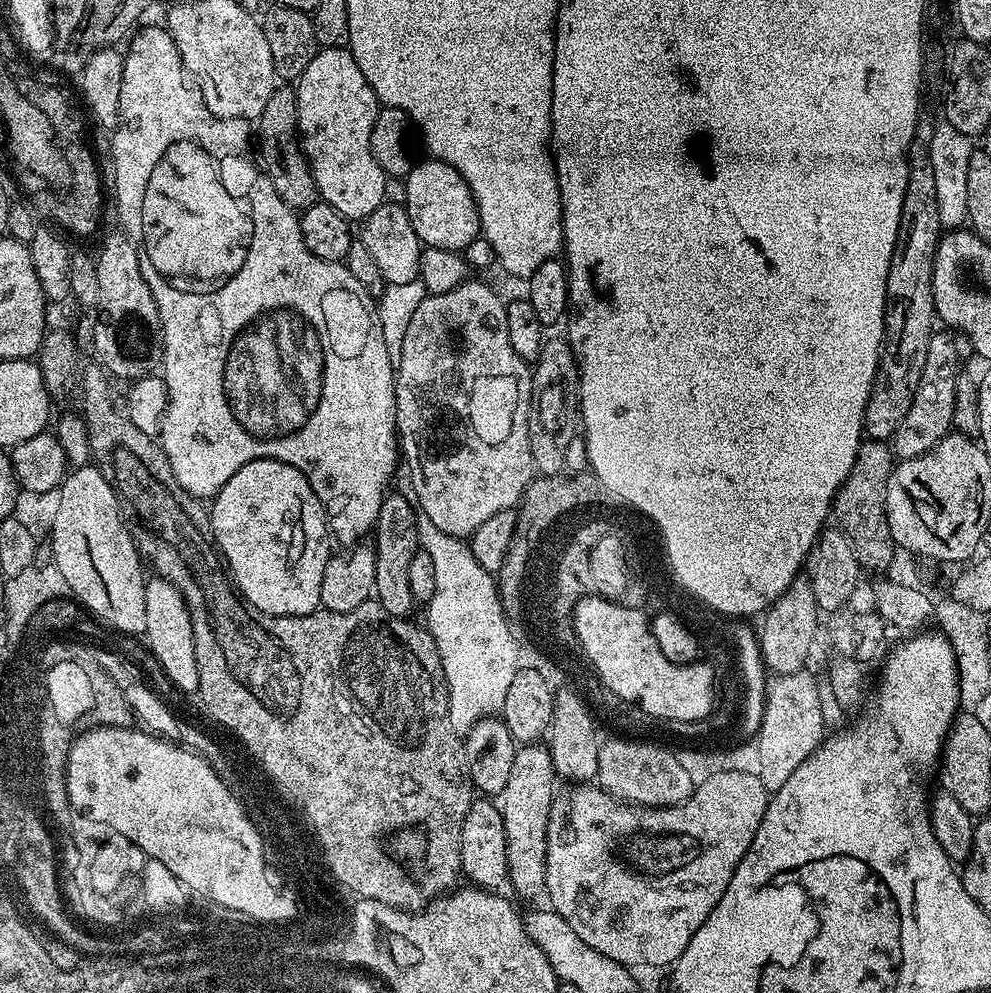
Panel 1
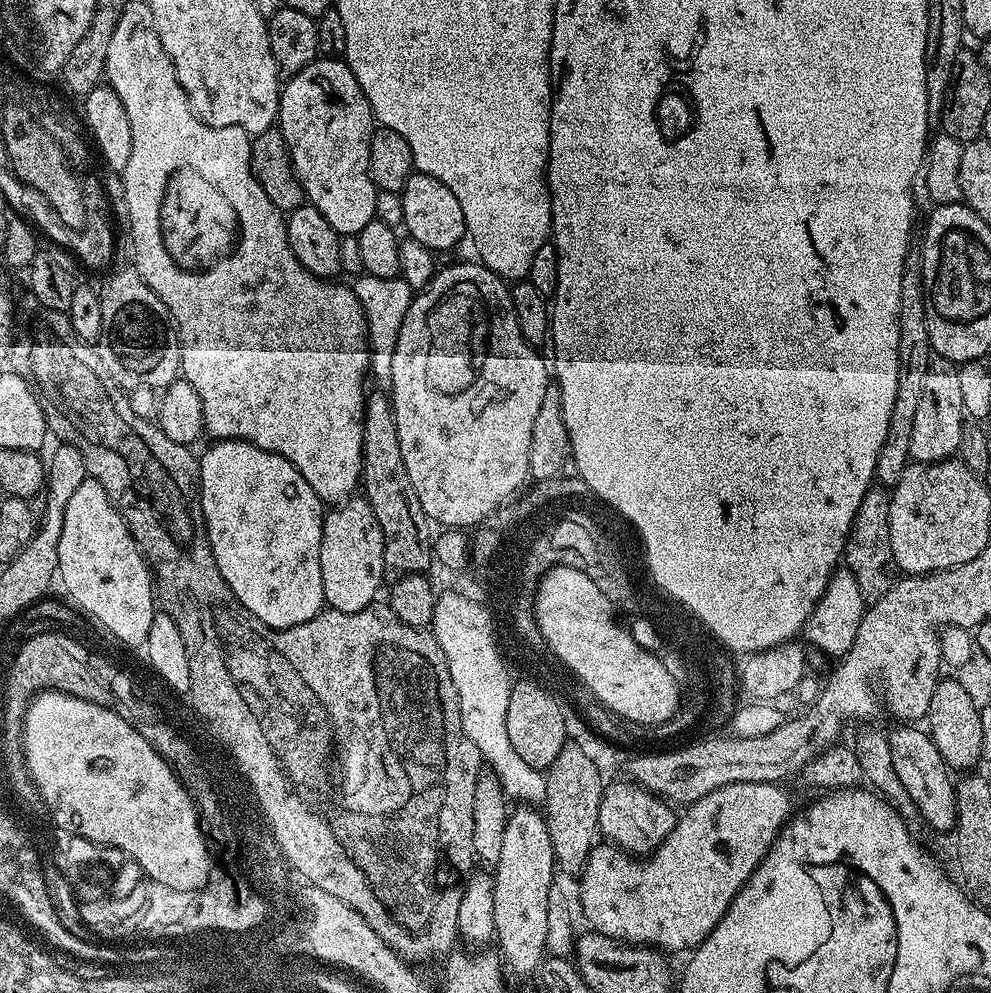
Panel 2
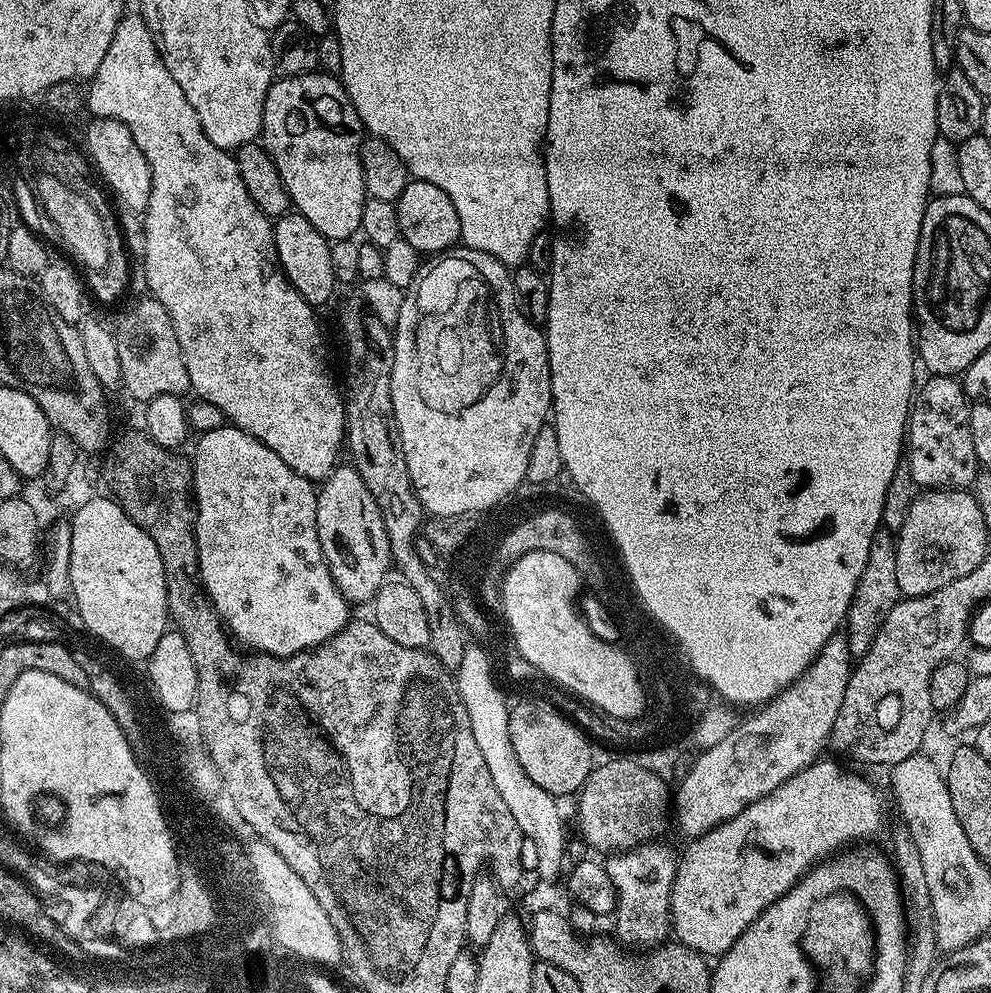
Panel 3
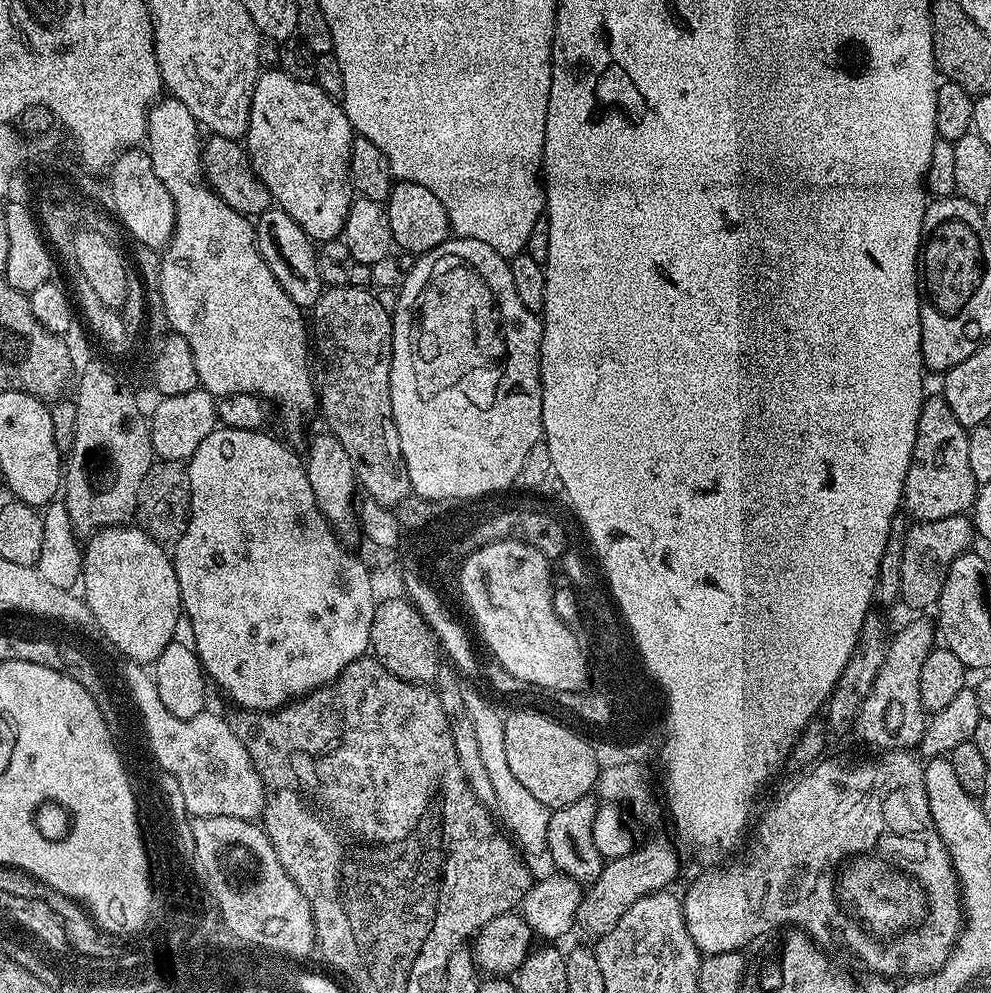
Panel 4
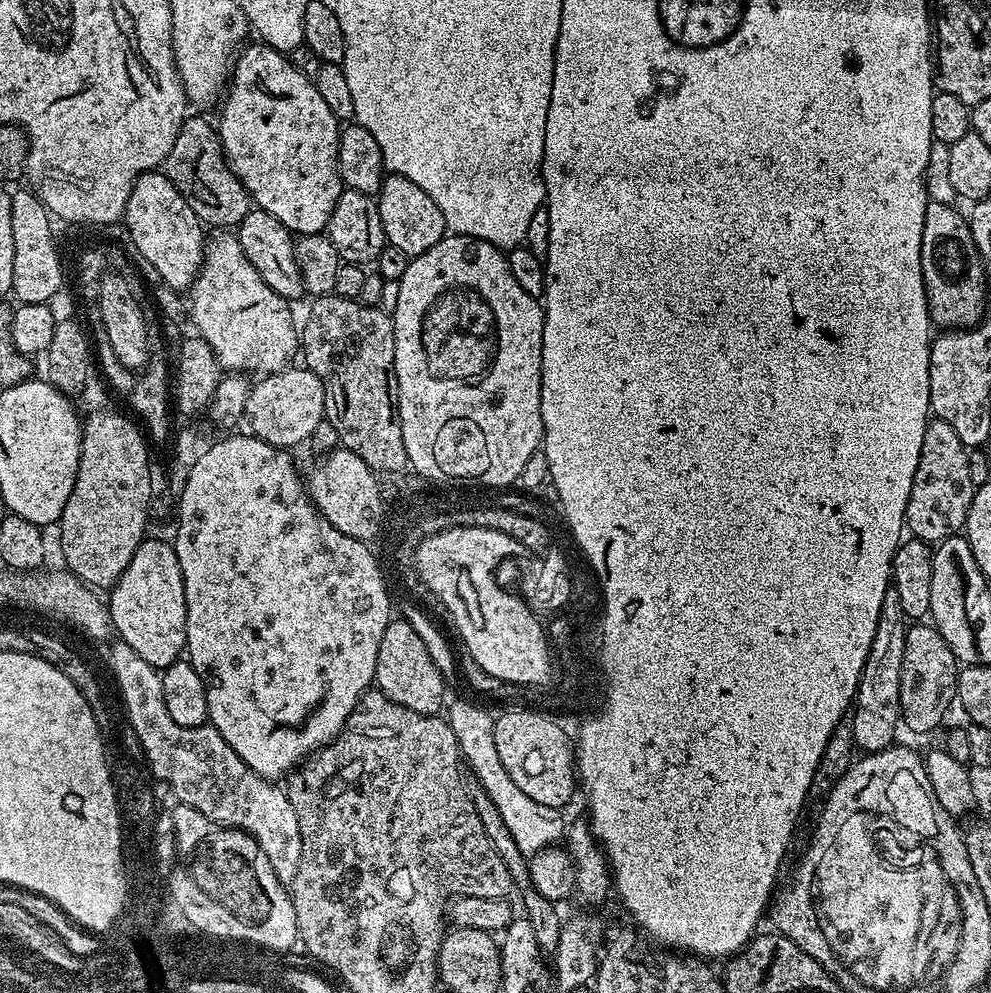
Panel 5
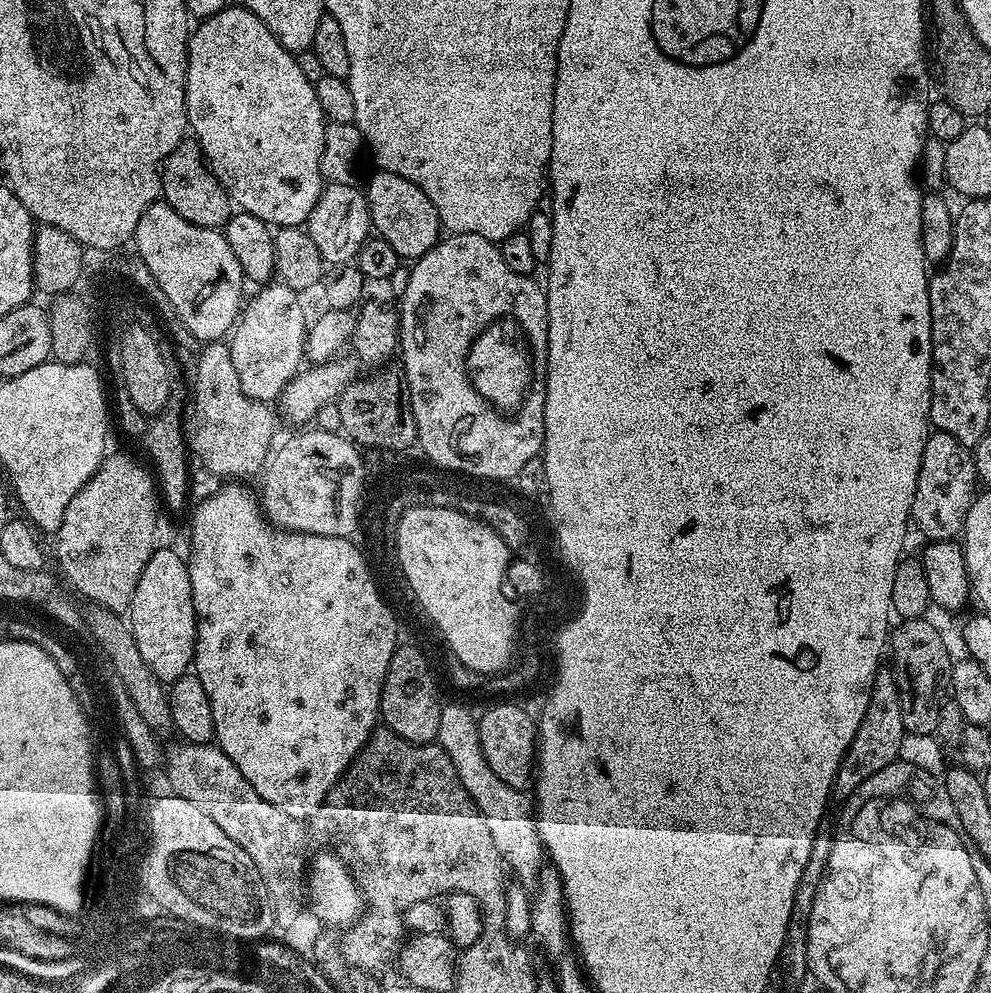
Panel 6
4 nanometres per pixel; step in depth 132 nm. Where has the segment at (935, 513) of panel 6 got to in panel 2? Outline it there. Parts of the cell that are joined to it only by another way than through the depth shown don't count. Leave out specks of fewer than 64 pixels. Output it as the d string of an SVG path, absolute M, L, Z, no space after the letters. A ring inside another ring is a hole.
M933 359L918 402L918 414L914 414L914 431L910 434L911 459L917 464L937 464L940 460L953 459L960 451L965 423L959 367L948 360Z

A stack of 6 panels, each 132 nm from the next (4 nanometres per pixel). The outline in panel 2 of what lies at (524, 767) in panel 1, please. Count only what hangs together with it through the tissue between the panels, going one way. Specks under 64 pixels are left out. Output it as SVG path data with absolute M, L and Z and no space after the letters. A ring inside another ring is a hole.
M520 806L520 808L509 815L508 821L505 824L505 833L502 837L502 852L498 857L498 862L494 867L494 875L492 881L494 882L494 930L496 931L494 940L495 943L500 943L500 948L498 947L499 955L502 957L502 964L509 973L512 972L516 976L528 976L537 971L540 967L541 960L545 959L546 956L546 914L548 913L548 903L550 902L550 894L554 891L554 884L552 884L552 879L558 876L558 867L555 858L554 846L551 844L550 834L548 833L547 822L545 820L545 813L538 810L535 812L535 807L532 806Z

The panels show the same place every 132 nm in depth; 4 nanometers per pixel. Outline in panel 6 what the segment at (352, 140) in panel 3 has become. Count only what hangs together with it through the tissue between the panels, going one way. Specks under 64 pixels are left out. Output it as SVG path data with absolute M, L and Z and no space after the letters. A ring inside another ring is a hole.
M226 6L220 12L212 16L205 16L195 25L194 31L188 37L188 73L184 83L184 108L188 111L188 128L212 173L218 178L218 182L228 192L228 197L233 205L241 212L254 214L269 226L276 228L298 228L307 225L308 216L314 210L314 206L320 197L320 191L326 183L320 174L320 159L322 158L322 146L324 145L325 119L322 114L322 106L318 106L316 86L312 84L298 70L298 62L295 55L278 42L278 38L262 22L262 18L255 16L249 8L243 6Z

